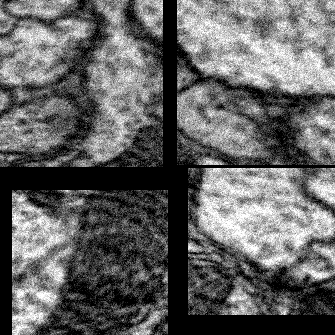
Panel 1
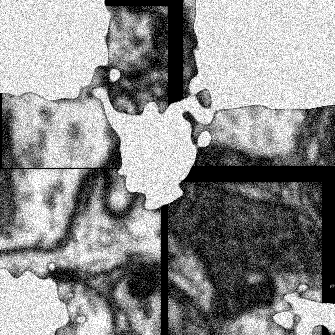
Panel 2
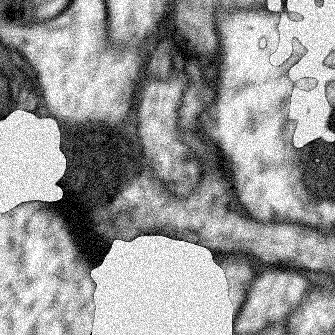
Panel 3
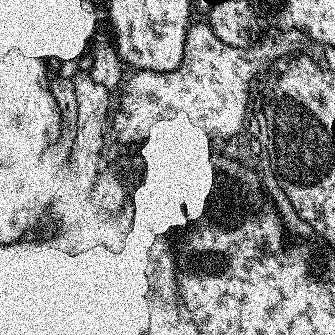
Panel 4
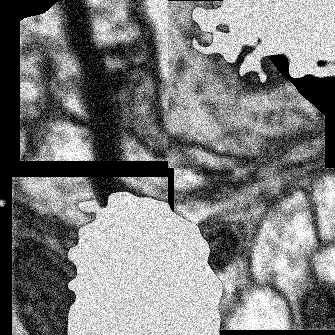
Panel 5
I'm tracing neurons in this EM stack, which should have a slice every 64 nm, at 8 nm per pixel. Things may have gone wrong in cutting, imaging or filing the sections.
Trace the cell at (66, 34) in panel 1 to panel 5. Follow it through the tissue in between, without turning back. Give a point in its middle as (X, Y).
(286, 237)

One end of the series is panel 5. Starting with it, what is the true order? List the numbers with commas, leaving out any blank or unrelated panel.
5, 4, 3, 2, 1

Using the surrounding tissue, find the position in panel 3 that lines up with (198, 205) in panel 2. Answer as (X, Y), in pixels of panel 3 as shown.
(89, 163)

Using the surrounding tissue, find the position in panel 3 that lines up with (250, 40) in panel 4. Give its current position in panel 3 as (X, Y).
(21, 18)

